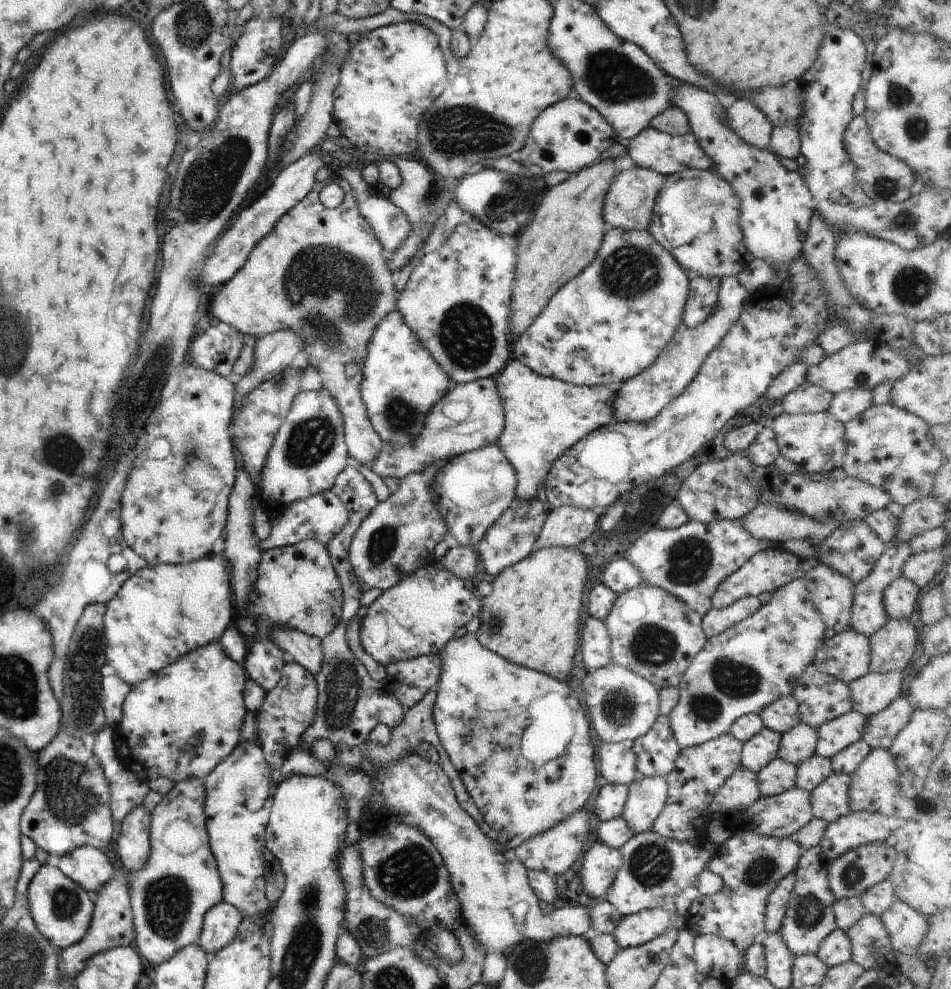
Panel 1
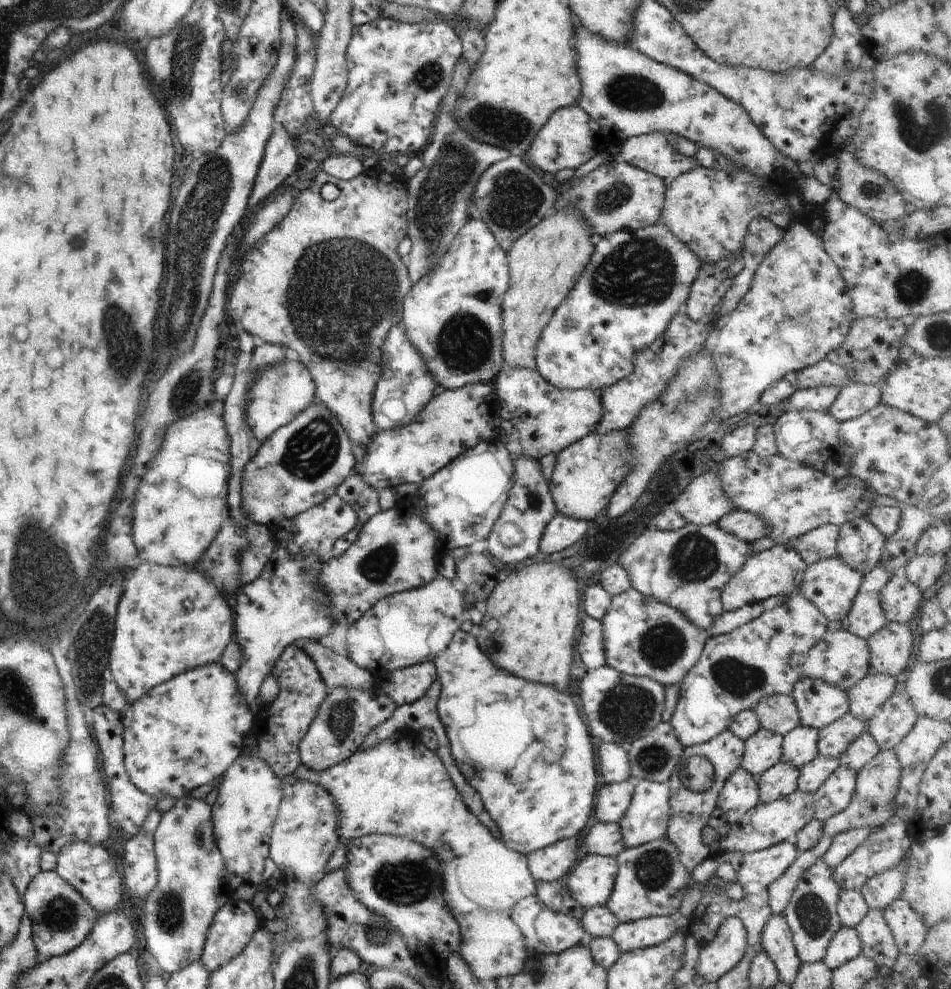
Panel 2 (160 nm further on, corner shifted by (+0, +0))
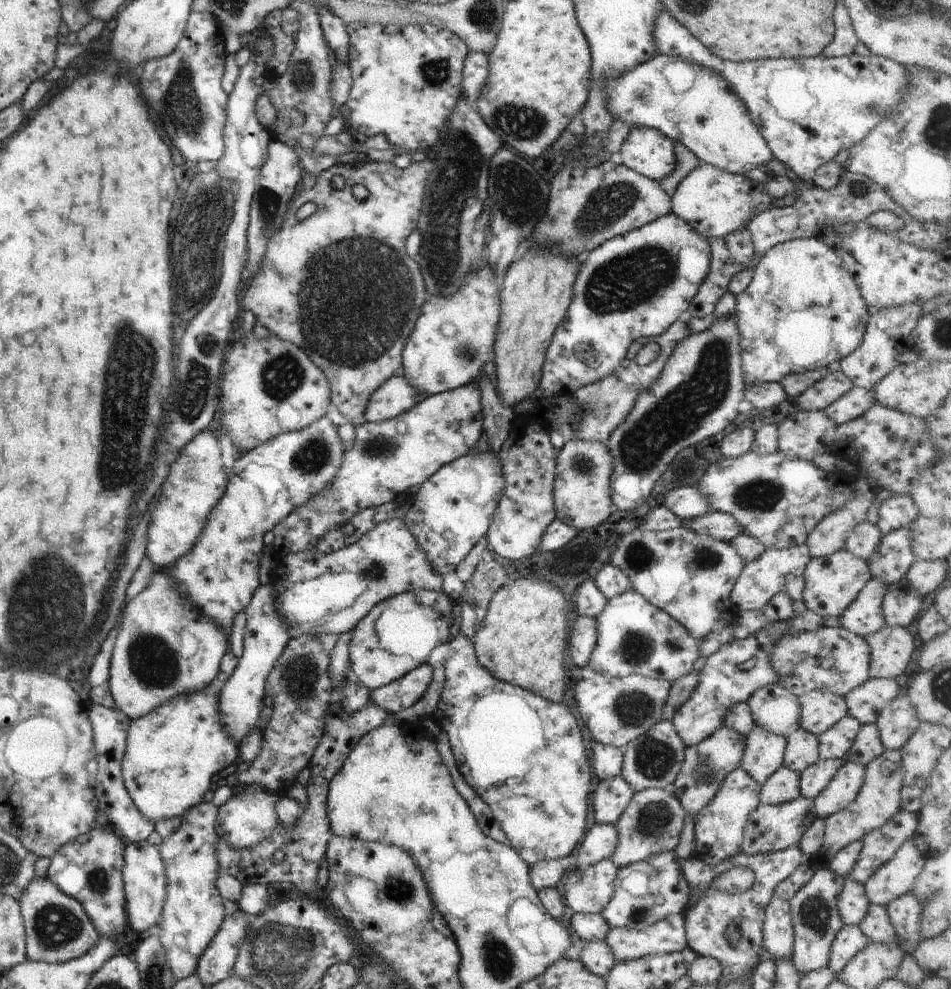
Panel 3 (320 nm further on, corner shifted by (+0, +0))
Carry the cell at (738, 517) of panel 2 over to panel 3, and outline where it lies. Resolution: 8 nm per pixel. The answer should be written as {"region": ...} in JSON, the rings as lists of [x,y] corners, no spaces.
{"region":[[[710,511],[696,518],[683,520],[683,524],[697,533],[729,543],[740,533],[744,533],[733,516],[718,511]]]}

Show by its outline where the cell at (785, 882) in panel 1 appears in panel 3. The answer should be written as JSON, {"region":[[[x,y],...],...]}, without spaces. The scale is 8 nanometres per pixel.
{"region":[[[885,749],[876,758],[873,758],[865,766],[865,777],[860,787],[858,796],[850,802],[846,808],[831,814],[824,819],[825,836],[823,838],[823,847],[815,854],[809,857],[806,863],[802,863],[794,872],[782,882],[775,886],[775,894],[785,901],[792,900],[792,897],[814,876],[815,868],[826,868],[830,859],[848,846],[851,842],[862,840],[865,834],[879,829],[883,824],[890,821],[902,810],[901,808],[901,790],[903,785],[903,760],[899,750]]]}

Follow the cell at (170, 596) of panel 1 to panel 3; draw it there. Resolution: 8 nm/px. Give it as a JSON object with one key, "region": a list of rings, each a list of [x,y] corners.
{"region":[[[156,569],[150,576],[148,586],[127,602],[123,626],[114,642],[110,678],[107,682],[115,702],[114,707],[133,721],[142,718],[175,696],[195,693],[208,687],[218,676],[222,657],[228,648],[226,642],[228,635],[184,596],[168,572]]]}

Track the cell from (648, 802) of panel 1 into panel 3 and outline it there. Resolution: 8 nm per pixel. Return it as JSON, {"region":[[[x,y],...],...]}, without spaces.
{"region":[[[644,789],[635,791],[630,804],[615,824],[618,829],[618,842],[609,858],[619,869],[634,863],[641,863],[678,846],[685,810],[681,802],[664,789]]]}

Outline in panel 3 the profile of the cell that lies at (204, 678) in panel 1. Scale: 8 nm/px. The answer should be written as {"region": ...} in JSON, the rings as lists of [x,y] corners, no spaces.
{"region":[[[204,687],[195,693],[175,696],[142,718],[129,722],[127,745],[121,762],[123,783],[137,809],[154,824],[181,817],[185,810],[200,804],[204,794],[211,790],[212,776],[236,762],[239,748],[221,725],[223,716],[217,707],[218,697],[219,692]]]}

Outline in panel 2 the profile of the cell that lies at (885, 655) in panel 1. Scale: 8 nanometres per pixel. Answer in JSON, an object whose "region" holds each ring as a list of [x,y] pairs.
{"region":[[[887,622],[882,630],[867,639],[870,650],[869,675],[898,676],[912,654],[914,638],[906,623]]]}

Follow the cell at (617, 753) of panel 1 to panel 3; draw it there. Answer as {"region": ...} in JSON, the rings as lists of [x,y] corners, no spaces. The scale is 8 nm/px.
{"region":[[[594,741],[590,744],[590,752],[591,769],[600,781],[621,776],[623,753],[619,748]]]}

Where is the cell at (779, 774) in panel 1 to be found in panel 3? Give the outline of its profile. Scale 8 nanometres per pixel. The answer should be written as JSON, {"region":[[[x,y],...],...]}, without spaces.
{"region":[[[780,767],[762,784],[760,800],[764,805],[784,804],[800,797],[799,773]]]}

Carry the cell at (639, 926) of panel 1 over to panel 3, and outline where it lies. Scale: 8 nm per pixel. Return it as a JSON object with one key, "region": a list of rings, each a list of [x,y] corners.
{"region":[[[670,915],[644,930],[611,928],[603,940],[612,951],[615,962],[628,962],[646,955],[682,952],[687,947],[684,917]]]}

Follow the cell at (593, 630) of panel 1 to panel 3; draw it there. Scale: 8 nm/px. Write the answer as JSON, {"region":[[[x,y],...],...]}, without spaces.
{"region":[[[574,616],[570,630],[567,658],[580,668],[588,664],[596,644],[597,624],[594,617]]]}

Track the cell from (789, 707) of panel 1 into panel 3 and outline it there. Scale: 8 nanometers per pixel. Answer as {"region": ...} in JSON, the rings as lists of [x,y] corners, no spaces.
{"region":[[[776,683],[755,690],[747,700],[756,725],[787,737],[801,728],[799,697]]]}

